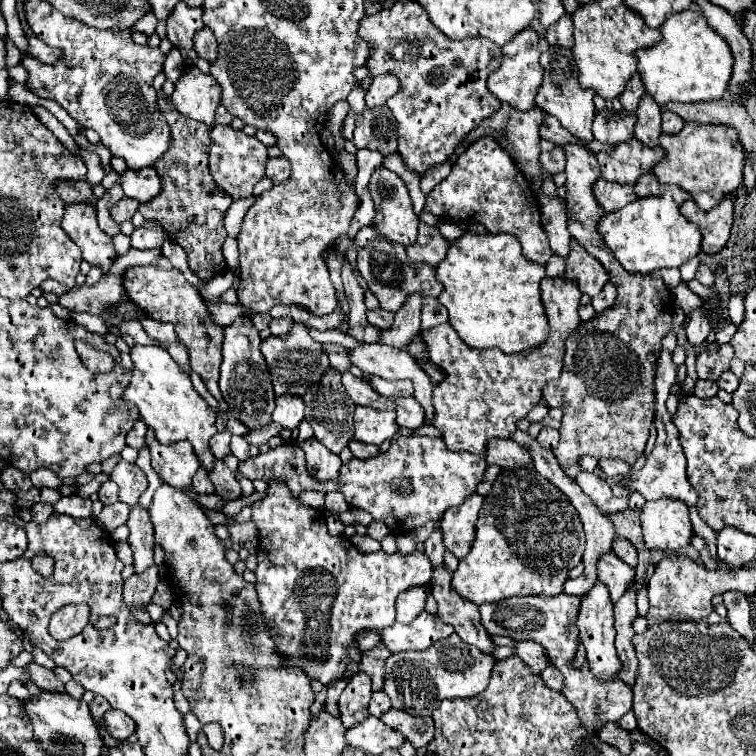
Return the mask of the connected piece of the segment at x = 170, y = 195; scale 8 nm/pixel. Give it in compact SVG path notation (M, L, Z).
M166 97L158 99L158 105L170 125L172 139L166 155L162 155L162 159L158 159L154 165L162 181L162 191L148 203L142 203L138 211L144 215L144 219L158 221L166 229L168 237L186 249L190 271L196 273L202 281L208 281L214 275L226 271L226 261L222 255L222 243L226 239L224 215L232 205L230 195L226 195L226 191L222 191L222 187L212 181L208 169L212 127L206 127L194 119L186 119L186 115L182 115Z

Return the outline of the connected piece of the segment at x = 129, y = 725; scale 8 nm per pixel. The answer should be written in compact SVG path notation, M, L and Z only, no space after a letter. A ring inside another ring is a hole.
M108 709L104 713L104 723L106 723L108 733L114 739L128 739L136 729L136 723L126 713L122 713L118 709Z

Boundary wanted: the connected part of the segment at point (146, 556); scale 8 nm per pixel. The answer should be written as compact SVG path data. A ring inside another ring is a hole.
M134 505L130 509L130 517L128 517L128 529L130 529L130 537L128 543L134 551L134 571L142 573L146 567L150 567L152 561L152 553L154 553L154 527L150 521L150 513L146 507L142 505Z

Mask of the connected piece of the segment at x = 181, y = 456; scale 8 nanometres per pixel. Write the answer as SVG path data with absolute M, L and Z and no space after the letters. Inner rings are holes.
M146 433L146 447L150 447L152 467L160 475L160 479L176 489L184 489L190 485L194 473L200 463L194 455L194 449L186 441L178 441L174 445L162 445L154 439L154 433Z

